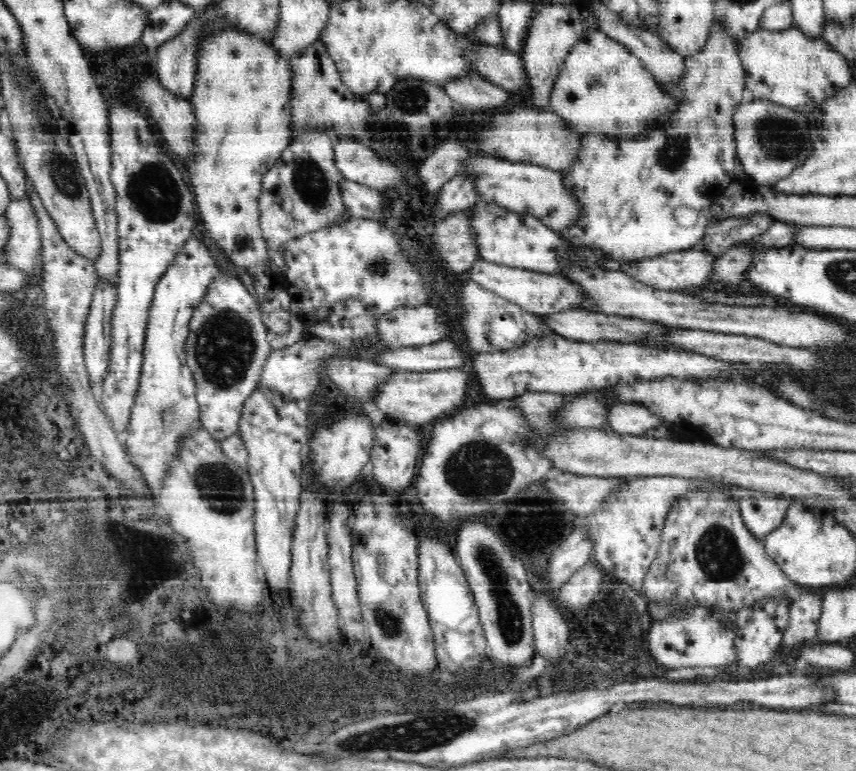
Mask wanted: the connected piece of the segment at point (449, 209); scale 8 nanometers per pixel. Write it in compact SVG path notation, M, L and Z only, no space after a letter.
M455 176L437 193L433 216L436 220L444 220L454 212L474 206L479 200L478 193L474 188L474 179Z

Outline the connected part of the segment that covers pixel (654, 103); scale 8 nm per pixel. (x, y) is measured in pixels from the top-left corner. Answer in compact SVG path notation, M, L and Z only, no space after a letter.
M597 28L588 29L581 38L568 52L551 93L550 109L564 120L568 131L578 135L596 133L622 137L638 136L658 128L659 121L665 121L672 116L676 108L673 97L662 92L661 84L656 82L644 68L640 58L632 55L624 44L610 39Z

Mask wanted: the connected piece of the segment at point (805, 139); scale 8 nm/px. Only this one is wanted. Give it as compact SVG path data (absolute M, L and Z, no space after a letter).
M753 100L735 111L734 143L739 170L754 186L773 186L798 168L814 148L807 115L772 101Z

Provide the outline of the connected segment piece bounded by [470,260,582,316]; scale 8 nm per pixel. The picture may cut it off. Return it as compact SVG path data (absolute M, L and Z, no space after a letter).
M476 260L470 268L470 281L535 315L546 316L561 310L581 308L582 290L558 274L550 275L524 268Z

